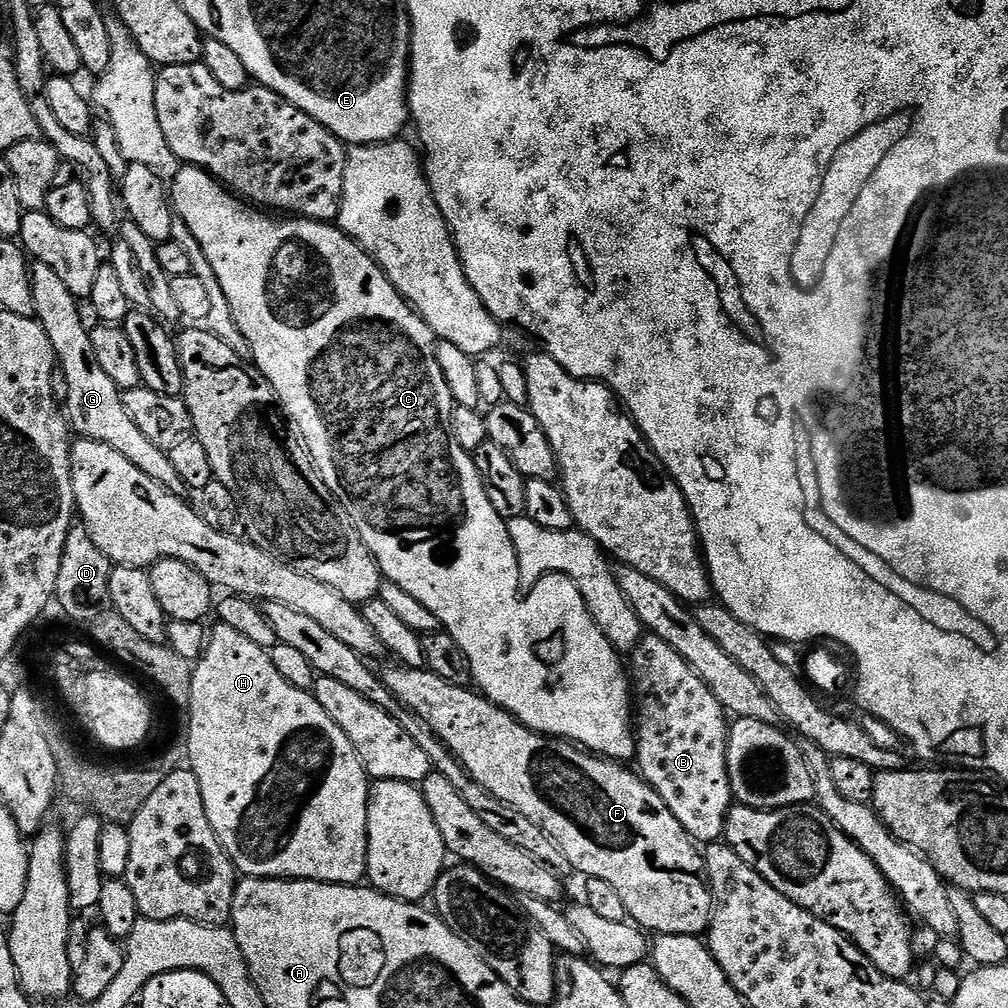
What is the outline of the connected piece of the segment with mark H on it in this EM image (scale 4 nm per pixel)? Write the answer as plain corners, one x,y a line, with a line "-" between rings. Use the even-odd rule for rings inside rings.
217,623
210,632
209,639
203,656
195,661
192,669
193,690
191,707
186,712
188,717
188,729
186,735
188,738
188,747
190,754
193,756
193,768
191,772
198,778
198,782
202,786
202,802
206,806
206,814
210,818
210,826
214,826
216,837
220,839
220,844
228,851
228,857
236,865
237,873
243,874
248,878
279,878
281,880
317,880
323,884
351,884
359,885
368,874
368,794
370,791
370,777
364,768
364,763
360,760
360,756
354,750
354,746
350,742
348,735
336,725
330,718
330,714
326,714
326,710
322,710
322,706
316,701
312,692
303,692
294,686
290,686
290,682
286,682
286,678
282,678
282,674
278,674
278,670
274,670
274,662
271,655
265,649
254,646
254,642
250,642
250,638
242,638
242,634
238,634
238,630
234,630
234,626
229,624

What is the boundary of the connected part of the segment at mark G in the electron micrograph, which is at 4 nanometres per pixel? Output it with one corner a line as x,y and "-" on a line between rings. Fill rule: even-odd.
36,262
31,265
30,271
36,307
35,319
44,327
54,346
59,368
66,370
66,419
71,431
77,437
97,440
118,450
122,458
130,458
130,462
134,462
134,466
138,466
142,474
150,474
154,482
163,484
171,492
183,493
186,488
184,479
178,474
178,470
174,470
167,452
154,446
154,442
150,442
150,438
142,434
138,422
134,422
130,414
121,388
110,382
106,370
102,370
102,365
98,363
92,333
86,330
86,326
82,326
82,318
78,318
78,298
70,294
70,290
66,290
66,282
62,282
62,278
58,278
58,274
50,270
50,266

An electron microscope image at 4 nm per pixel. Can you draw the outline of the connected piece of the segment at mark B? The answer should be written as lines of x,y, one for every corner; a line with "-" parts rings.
651,634
645,635
640,643
632,649
630,653
630,680
634,685
634,708
640,711
640,717
635,717
634,731
636,734
636,756
640,765
638,771
643,776
645,782
660,795
662,802
666,802
666,806
670,806
670,814
674,814
674,818
678,818
678,822
682,822
682,826
688,831
688,835
697,842
716,842
724,836
724,827
728,824
728,814
734,807
734,795
732,793
732,782
728,773
728,735
730,733
730,716
724,711
720,705
718,698
714,696
714,690
710,688
702,679
702,677
693,670
690,662
686,662
686,658
682,658
682,654
678,654
678,650
674,650
674,646
670,646
662,638

